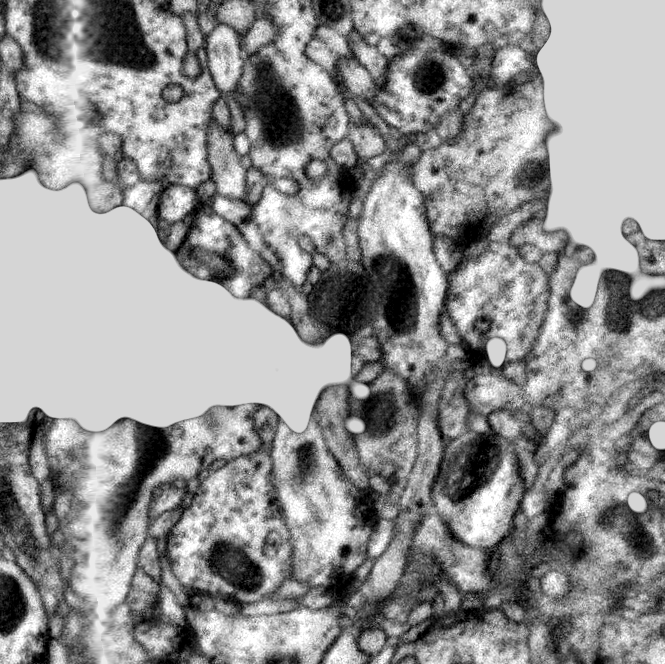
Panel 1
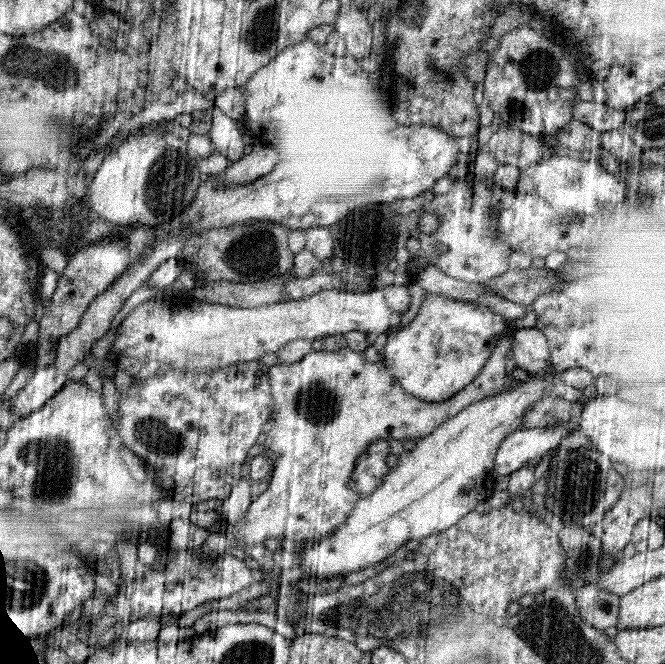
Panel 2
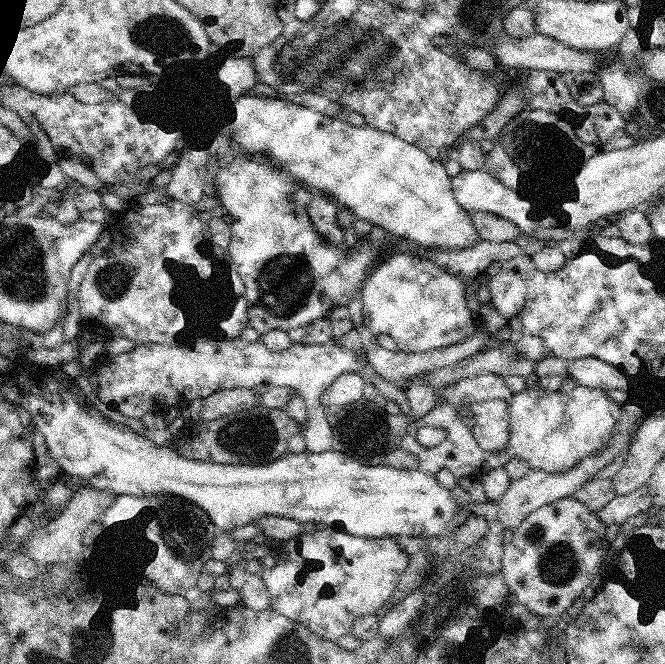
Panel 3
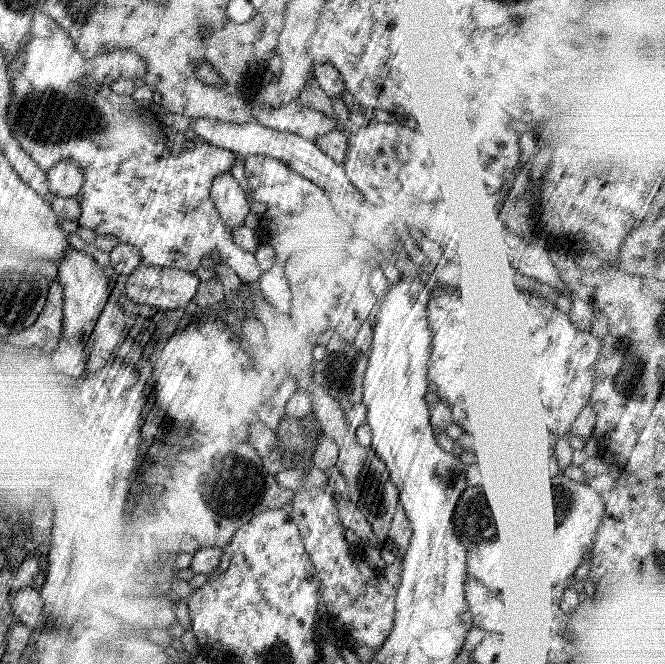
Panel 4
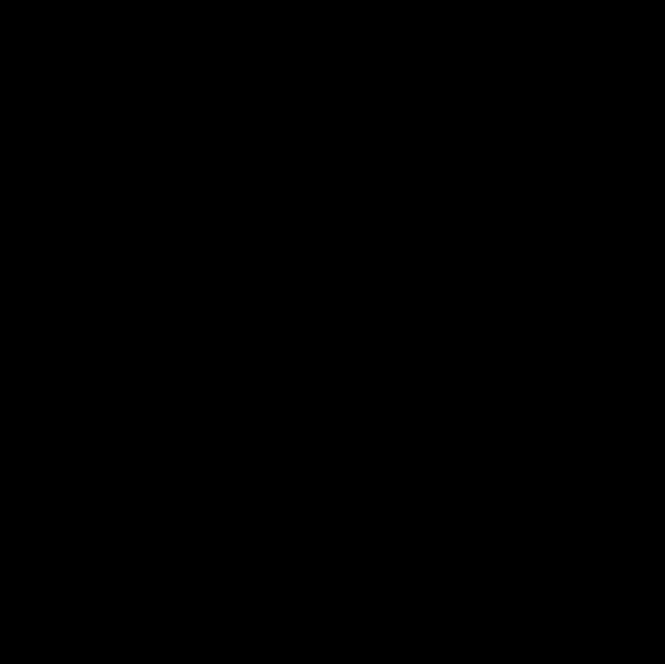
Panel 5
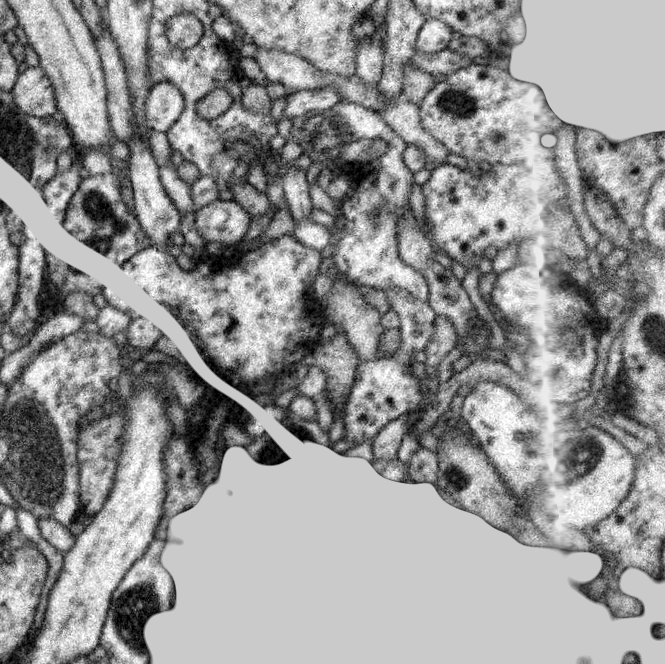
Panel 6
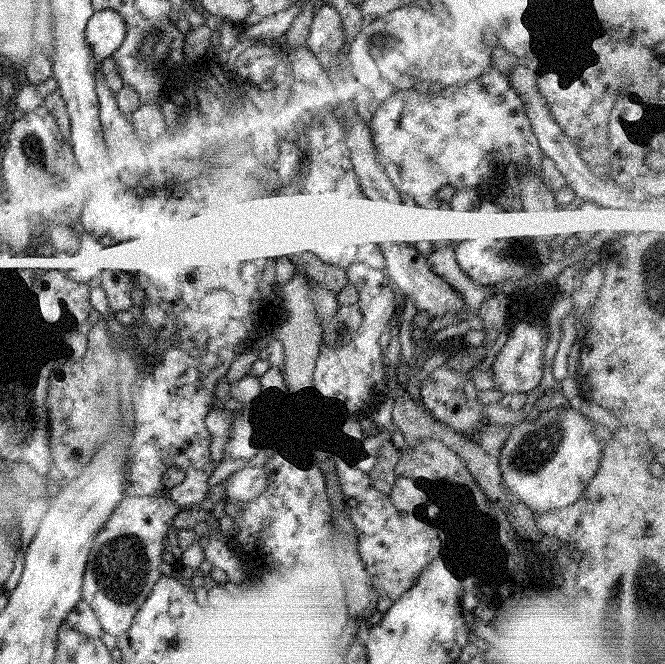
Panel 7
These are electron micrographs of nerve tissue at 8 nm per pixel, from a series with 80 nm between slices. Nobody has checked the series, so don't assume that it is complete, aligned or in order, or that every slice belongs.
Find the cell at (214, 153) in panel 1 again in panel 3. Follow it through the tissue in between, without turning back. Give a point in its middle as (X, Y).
(504, 361)

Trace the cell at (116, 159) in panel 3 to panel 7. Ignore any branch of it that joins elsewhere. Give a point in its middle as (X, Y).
(183, 659)

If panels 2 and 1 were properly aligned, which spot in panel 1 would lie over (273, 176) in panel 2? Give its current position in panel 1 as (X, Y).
(437, 365)

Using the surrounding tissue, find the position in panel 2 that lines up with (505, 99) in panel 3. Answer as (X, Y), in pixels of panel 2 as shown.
(565, 542)

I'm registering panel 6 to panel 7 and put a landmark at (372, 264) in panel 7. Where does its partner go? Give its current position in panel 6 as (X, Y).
(413, 293)

